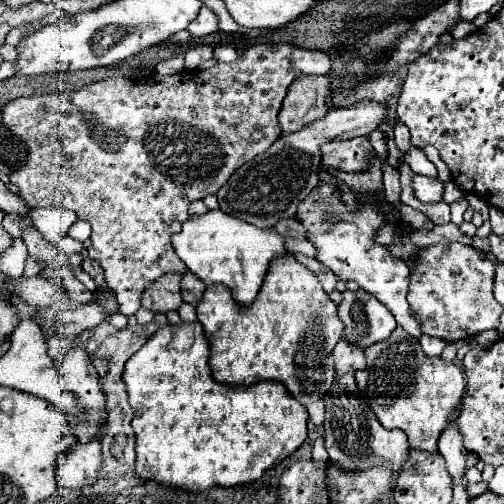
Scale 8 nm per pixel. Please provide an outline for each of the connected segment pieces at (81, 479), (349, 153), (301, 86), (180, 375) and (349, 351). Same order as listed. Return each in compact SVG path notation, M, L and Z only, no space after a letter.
M94 439L88 445L76 443L60 465L58 481L60 485L72 489L94 485L98 479L100 465L102 465L102 451L98 439Z
M354 137L344 141L330 141L320 147L322 167L346 173L358 173L370 169L370 159L376 155L368 137Z
M300 77L288 89L280 109L282 135L300 131L302 127L322 119L328 113L326 95L330 89L328 77Z
M183 322L177 328L176 325L166 325L156 331L140 347L140 351L136 351L126 361L122 379L126 383L128 399L134 409L132 427L136 431L136 477L170 489L188 491L234 487L260 479L266 469L290 457L304 443L308 411L286 391L284 385L262 381L250 387L230 389L212 379L208 355L210 347L202 325Z
M344 337L336 343L336 347L332 351L332 359L334 359L336 377L342 377L346 373L356 373L356 371L364 369L364 361L366 361L364 351L346 343Z

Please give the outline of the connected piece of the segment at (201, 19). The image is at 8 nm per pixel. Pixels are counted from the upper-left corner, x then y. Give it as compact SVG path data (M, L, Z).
M202 7L200 13L198 13L198 17L192 21L192 25L188 25L188 31L194 37L210 35L210 33L218 31L218 17L208 7Z

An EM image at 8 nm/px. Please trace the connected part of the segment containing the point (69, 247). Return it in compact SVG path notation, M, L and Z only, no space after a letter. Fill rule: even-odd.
M66 236L60 240L60 243L56 245L60 251L67 254L79 253L83 248L83 243L75 240L69 236Z

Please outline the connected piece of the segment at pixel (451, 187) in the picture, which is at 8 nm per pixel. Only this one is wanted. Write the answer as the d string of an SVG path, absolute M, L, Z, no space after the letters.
M450 181L445 184L445 191L443 195L443 201L447 204L451 204L457 199L460 199L460 197L464 197L465 193L454 183L453 181Z

